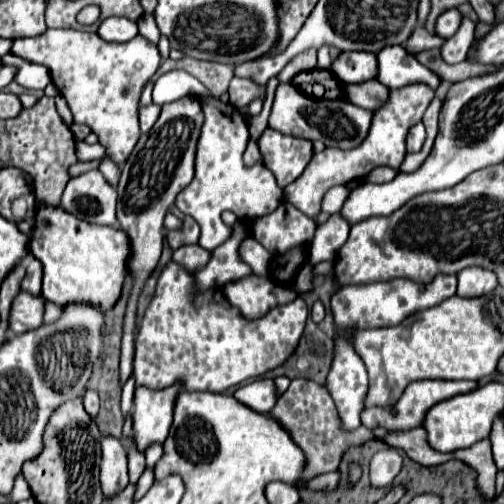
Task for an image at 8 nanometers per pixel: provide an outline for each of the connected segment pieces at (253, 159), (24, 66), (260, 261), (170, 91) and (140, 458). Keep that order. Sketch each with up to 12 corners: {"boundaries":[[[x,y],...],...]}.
{"boundaries":[[[250,140],[244,152],[244,164],[254,166],[262,162],[258,144]],[[18,58],[18,84],[44,90],[50,84],[46,66]],[[252,236],[242,242],[240,256],[254,274],[266,276],[272,254]],[[182,70],[160,76],[152,100],[166,102],[194,96],[212,96],[200,80]],[[127,437],[129,482],[136,484],[146,468],[145,455]]]}

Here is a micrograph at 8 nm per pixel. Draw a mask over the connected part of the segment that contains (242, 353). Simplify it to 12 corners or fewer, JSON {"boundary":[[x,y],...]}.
{"boundary":[[174,260],[136,336],[136,386],[224,392],[282,366],[304,300],[248,320]]}

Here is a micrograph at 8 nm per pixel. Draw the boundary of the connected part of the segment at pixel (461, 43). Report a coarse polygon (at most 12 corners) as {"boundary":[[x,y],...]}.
{"boundary":[[464,16],[440,48],[446,64],[464,62],[474,42],[474,22]]}

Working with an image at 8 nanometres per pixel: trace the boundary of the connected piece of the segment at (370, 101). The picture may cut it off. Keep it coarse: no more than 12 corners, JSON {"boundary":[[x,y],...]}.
{"boundary":[[378,80],[344,84],[346,100],[372,112],[386,102]]}

